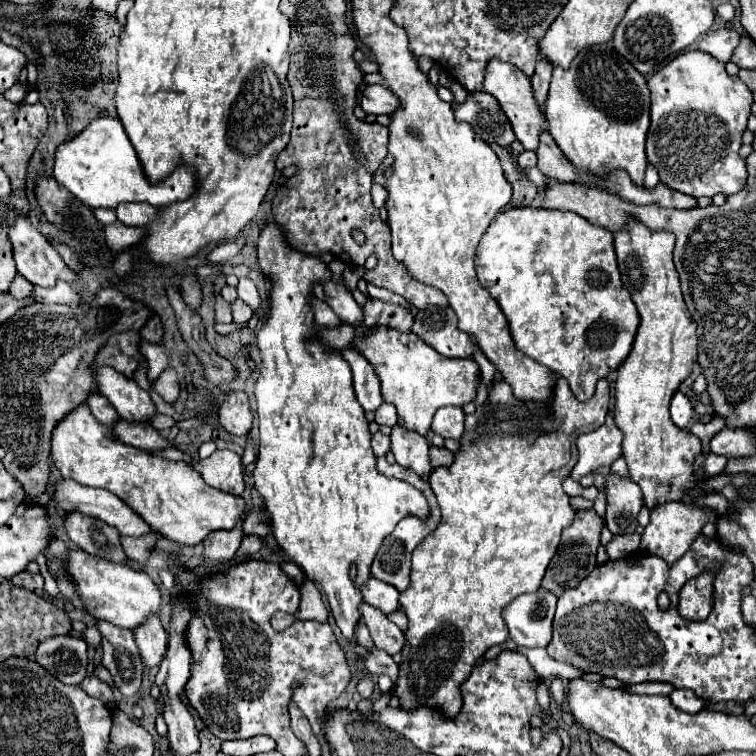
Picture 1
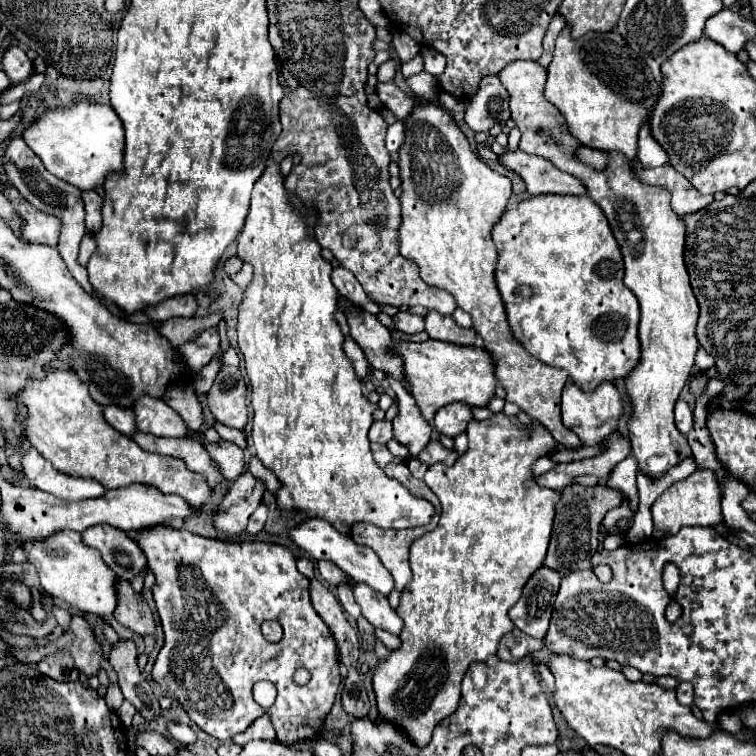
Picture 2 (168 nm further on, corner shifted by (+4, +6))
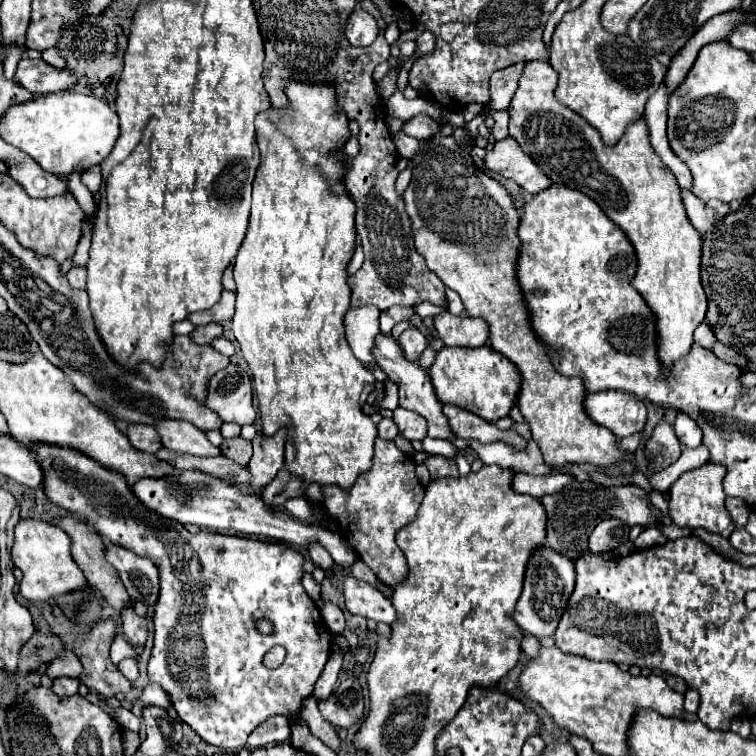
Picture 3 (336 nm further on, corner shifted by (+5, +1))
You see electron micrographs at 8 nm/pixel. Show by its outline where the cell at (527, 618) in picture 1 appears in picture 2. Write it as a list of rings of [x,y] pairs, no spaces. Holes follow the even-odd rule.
[[[539,568],[523,588],[521,598],[509,610],[515,628],[531,638],[543,640],[547,634],[553,602],[559,590],[559,574],[549,568]]]

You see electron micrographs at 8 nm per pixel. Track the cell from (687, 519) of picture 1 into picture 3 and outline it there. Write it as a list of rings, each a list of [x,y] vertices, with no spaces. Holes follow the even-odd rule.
[[[706,463],[702,467],[696,467],[692,471],[682,473],[676,483],[670,487],[670,517],[678,527],[690,527],[690,529],[706,529],[710,533],[718,533],[722,537],[730,537],[734,531],[734,523],[724,507],[726,493],[722,489],[726,469],[716,463]]]

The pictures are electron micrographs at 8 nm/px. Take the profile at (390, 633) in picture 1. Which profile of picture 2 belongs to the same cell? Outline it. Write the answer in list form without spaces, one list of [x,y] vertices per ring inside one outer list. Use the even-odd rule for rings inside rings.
[[[357,584],[353,594],[355,594],[355,602],[361,606],[363,616],[375,628],[381,628],[381,630],[387,630],[387,632],[399,636],[399,632],[403,628],[403,622],[397,616],[397,612],[389,606],[385,596],[381,596],[373,588],[367,588],[365,584]]]

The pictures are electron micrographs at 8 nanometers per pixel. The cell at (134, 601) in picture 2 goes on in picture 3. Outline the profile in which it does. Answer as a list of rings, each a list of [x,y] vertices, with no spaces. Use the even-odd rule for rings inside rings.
[[[62,517],[62,519],[54,519],[52,523],[68,533],[68,537],[70,537],[70,541],[72,541],[72,547],[70,547],[72,557],[74,557],[74,561],[78,563],[78,567],[82,569],[82,573],[86,575],[88,585],[92,585],[96,591],[100,591],[100,593],[106,597],[106,601],[116,609],[116,613],[120,613],[120,611],[122,611],[122,605],[126,605],[126,603],[130,601],[130,597],[128,597],[128,593],[126,593],[126,589],[124,589],[124,585],[122,585],[122,581],[120,581],[120,575],[116,573],[116,569],[114,569],[114,567],[106,561],[106,557],[104,557],[104,551],[106,551],[108,543],[104,543],[104,539],[102,539],[90,525],[86,525],[86,523],[80,521],[80,519]]]

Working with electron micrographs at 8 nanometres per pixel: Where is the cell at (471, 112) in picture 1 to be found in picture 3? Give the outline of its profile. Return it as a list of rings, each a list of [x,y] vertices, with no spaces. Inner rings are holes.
[[[524,61],[512,65],[512,67],[506,67],[502,71],[496,71],[490,79],[490,95],[492,95],[492,101],[488,103],[492,107],[492,111],[500,111],[500,109],[506,109],[518,89],[518,81],[522,77],[522,71],[524,71]]]

